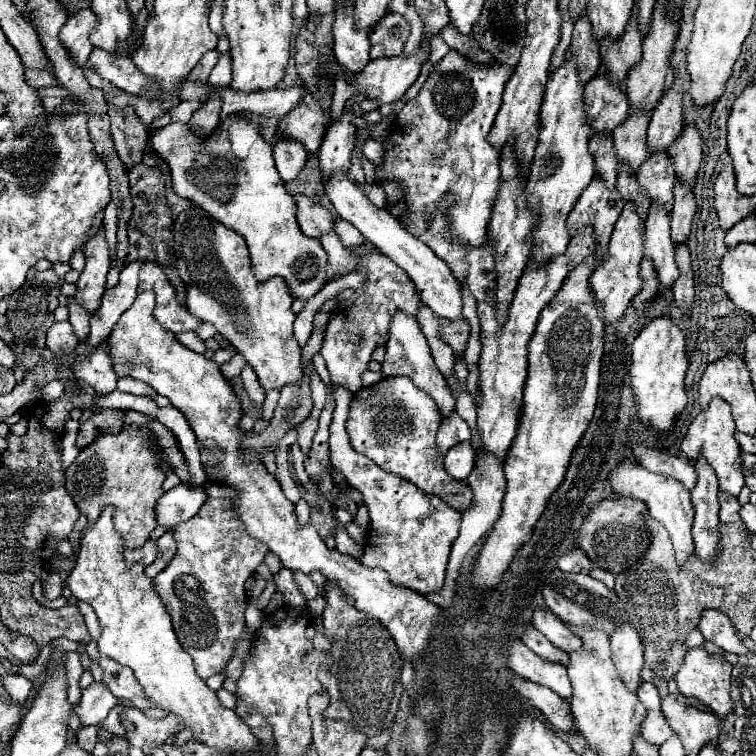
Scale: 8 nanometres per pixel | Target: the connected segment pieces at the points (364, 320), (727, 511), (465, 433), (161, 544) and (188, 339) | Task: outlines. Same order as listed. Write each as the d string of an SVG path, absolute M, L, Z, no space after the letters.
M370 252L366 256L360 256L354 272L366 274L364 286L358 290L342 290L336 296L336 308L326 324L320 354L326 360L332 384L358 392L362 388L362 372L368 370L374 348L386 344L392 314L396 310L402 310L416 318L422 300L408 274L400 266L390 262L390 258L386 258L382 252Z
M720 492L718 498L720 498L720 522L722 524L742 522L742 518L740 518L740 502L734 496L728 496L724 492Z
M452 414L450 418L446 418L446 422L442 422L438 430L438 436L436 436L438 452L444 456L452 446L456 446L458 442L466 442L466 440L470 440L470 428L458 414Z
M172 534L160 536L160 538L156 540L156 546L158 546L158 558L154 560L152 566L148 566L148 568L144 570L144 574L146 574L148 578L154 578L160 570L164 570L164 568L168 566L168 562L170 562L170 560L174 558L174 554L176 554L176 542L174 542Z
M178 332L178 340L180 340L186 348L190 348L190 350L194 350L194 352L200 352L200 354L206 352L204 342L202 342L194 332Z

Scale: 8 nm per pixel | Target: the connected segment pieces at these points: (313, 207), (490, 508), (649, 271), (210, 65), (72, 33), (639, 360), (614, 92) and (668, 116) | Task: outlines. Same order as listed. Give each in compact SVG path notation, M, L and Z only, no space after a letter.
M294 196L294 200L298 204L298 224L306 236L320 238L322 234L334 230L334 218L326 208L318 206L308 196Z
M482 454L476 462L476 468L472 470L472 474L468 478L468 486L474 490L474 502L466 512L462 512L460 536L456 538L456 542L452 546L452 554L450 554L450 562L448 562L448 570L446 570L446 582L444 582L440 592L426 596L430 602L434 602L438 606L452 606L454 604L456 578L458 578L458 570L462 566L464 556L492 528L492 524L498 520L498 516L502 512L502 498L504 498L504 492L506 492L506 478L504 478L504 472L502 472L502 464L496 458L492 458L490 454Z
M642 260L640 264L640 274L642 274L642 290L640 294L634 298L634 306L640 306L640 304L648 304L656 298L658 294L658 278L656 278L656 270L652 266L650 260Z
M216 49L204 54L200 62L190 72L189 79L191 81L207 83L208 77L217 63L219 55Z
M84 8L76 16L68 18L64 28L60 30L60 40L64 42L66 50L70 52L72 62L76 62L78 66L86 64L86 60L88 60L92 48L94 48L88 40L90 30L94 30L94 22L98 22L94 18L94 12Z
M656 318L652 320L634 340L632 344L632 364L630 364L630 386L634 390L634 404L638 408L638 416L642 424L650 424L656 428L656 432L664 434L674 426L676 416L686 408L688 398L684 390L684 374L688 368L688 358L686 358L686 336L684 332L670 320L670 318Z
M600 68L598 76L584 86L584 110L592 136L610 134L630 114L626 92L608 82L604 68Z
M680 80L658 102L648 124L648 152L668 150L682 132L682 88Z

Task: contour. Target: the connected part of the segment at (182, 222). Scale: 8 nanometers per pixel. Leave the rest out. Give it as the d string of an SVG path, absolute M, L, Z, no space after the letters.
M192 206L184 210L176 222L174 222L174 254L176 254L176 266L178 272L188 286L188 310L204 320L216 326L216 330L228 338L228 342L246 358L246 362L254 368L258 374L260 386L264 390L282 390L286 384L298 384L304 376L302 370L302 358L300 358L300 346L294 340L292 334L292 302L294 298L288 294L286 284L280 278L272 278L264 284L260 284L252 274L252 264L248 256L246 242L240 234L226 228L218 220L214 220L210 214L206 214L200 206Z

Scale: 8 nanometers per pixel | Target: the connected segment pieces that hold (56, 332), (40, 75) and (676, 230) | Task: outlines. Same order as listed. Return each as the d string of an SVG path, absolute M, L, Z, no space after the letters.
M56 322L50 330L48 330L48 340L46 346L52 354L56 356L70 356L74 352L74 348L78 346L78 338L70 326L70 322Z
M26 70L26 82L34 88L44 88L44 86L58 86L56 78L52 72L42 72L42 70Z
M676 182L674 186L674 208L672 208L672 240L674 244L684 244L690 236L692 218L696 212L696 200L692 190L684 182Z

